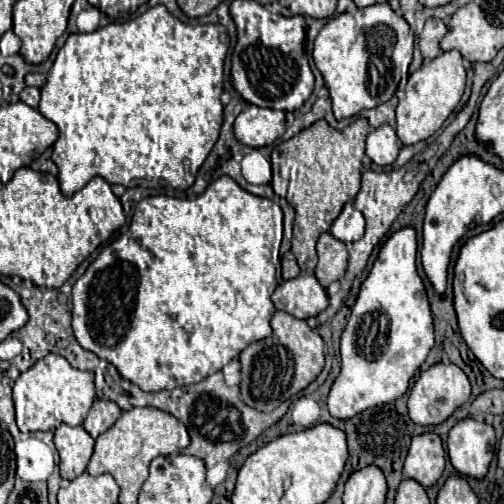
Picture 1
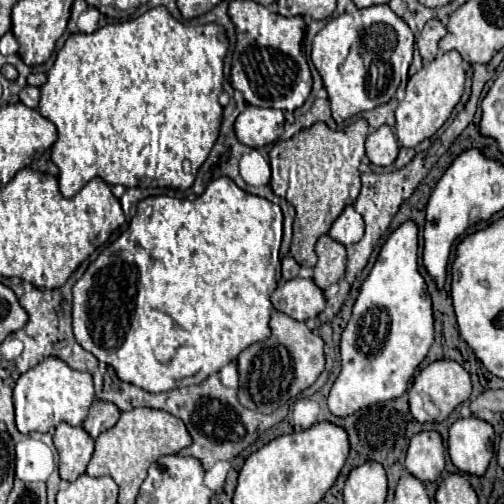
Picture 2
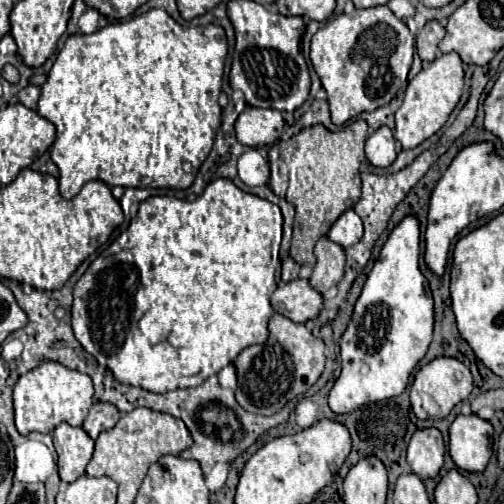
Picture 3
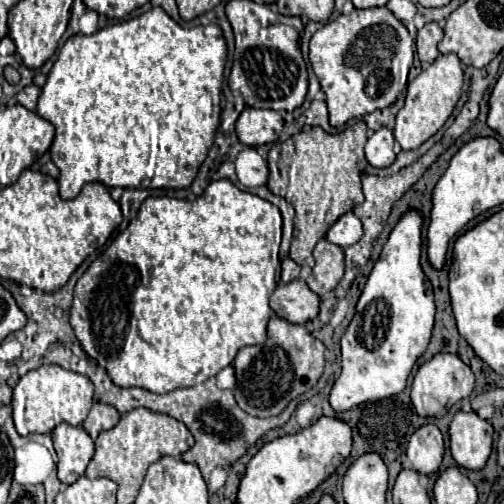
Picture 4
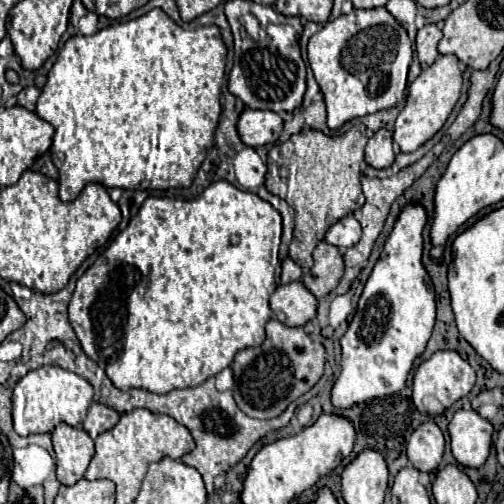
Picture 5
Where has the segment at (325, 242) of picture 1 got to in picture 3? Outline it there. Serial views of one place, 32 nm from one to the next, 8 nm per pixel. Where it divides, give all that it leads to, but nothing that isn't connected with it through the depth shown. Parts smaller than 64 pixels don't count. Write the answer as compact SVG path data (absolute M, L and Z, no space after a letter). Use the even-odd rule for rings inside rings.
M322 236L314 248L316 254L316 266L310 276L310 284L318 292L326 292L330 286L338 284L340 278L344 276L344 264L346 264L346 254L344 248L326 236Z

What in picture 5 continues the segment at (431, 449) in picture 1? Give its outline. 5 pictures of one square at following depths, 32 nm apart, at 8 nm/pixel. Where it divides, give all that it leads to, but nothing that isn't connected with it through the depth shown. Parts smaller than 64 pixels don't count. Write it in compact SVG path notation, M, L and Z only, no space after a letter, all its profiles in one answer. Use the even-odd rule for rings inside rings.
M434 422L420 424L408 440L406 454L410 464L420 472L434 472L444 454L444 436Z

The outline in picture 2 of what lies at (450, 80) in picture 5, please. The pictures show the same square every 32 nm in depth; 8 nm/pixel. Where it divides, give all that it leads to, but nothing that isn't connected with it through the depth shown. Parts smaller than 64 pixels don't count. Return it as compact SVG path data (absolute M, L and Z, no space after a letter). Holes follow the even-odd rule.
M456 50L444 52L436 56L432 62L428 62L422 70L418 70L406 86L406 96L396 108L396 138L402 146L412 148L420 144L422 140L430 138L452 114L454 106L460 102L464 94L464 80L466 72L462 68L462 58Z

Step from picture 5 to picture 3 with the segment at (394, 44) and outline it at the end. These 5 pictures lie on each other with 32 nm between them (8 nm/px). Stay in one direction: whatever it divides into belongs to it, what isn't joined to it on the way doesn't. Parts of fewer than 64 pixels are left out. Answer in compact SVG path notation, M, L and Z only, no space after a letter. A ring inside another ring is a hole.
M372 6L354 10L352 14L340 14L320 28L312 38L310 60L328 92L332 122L342 126L362 112L388 104L408 76L412 54L414 36L388 6Z

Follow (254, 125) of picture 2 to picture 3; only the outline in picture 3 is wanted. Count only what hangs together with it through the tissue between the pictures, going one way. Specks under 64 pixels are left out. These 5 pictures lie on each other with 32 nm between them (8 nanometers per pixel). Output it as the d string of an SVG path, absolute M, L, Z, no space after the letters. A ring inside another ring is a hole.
M254 108L246 110L236 120L236 138L250 148L260 148L274 144L284 130L284 118L278 110L272 108Z

